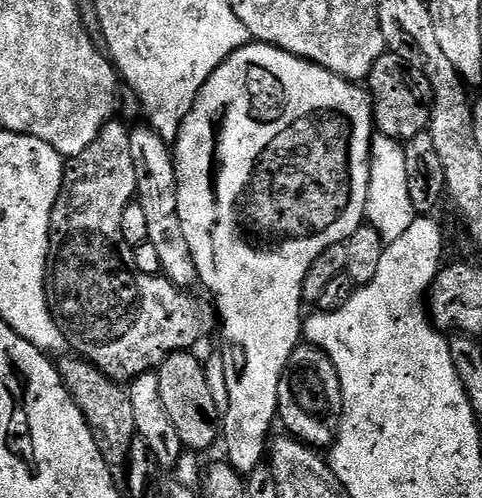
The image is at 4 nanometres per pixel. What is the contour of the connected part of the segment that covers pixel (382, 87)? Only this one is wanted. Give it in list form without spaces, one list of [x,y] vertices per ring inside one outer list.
[[[386,53],[379,57],[379,61],[375,61],[367,80],[367,94],[373,104],[373,121],[380,134],[398,141],[407,141],[429,130],[429,82],[420,67],[412,67],[400,54]]]

